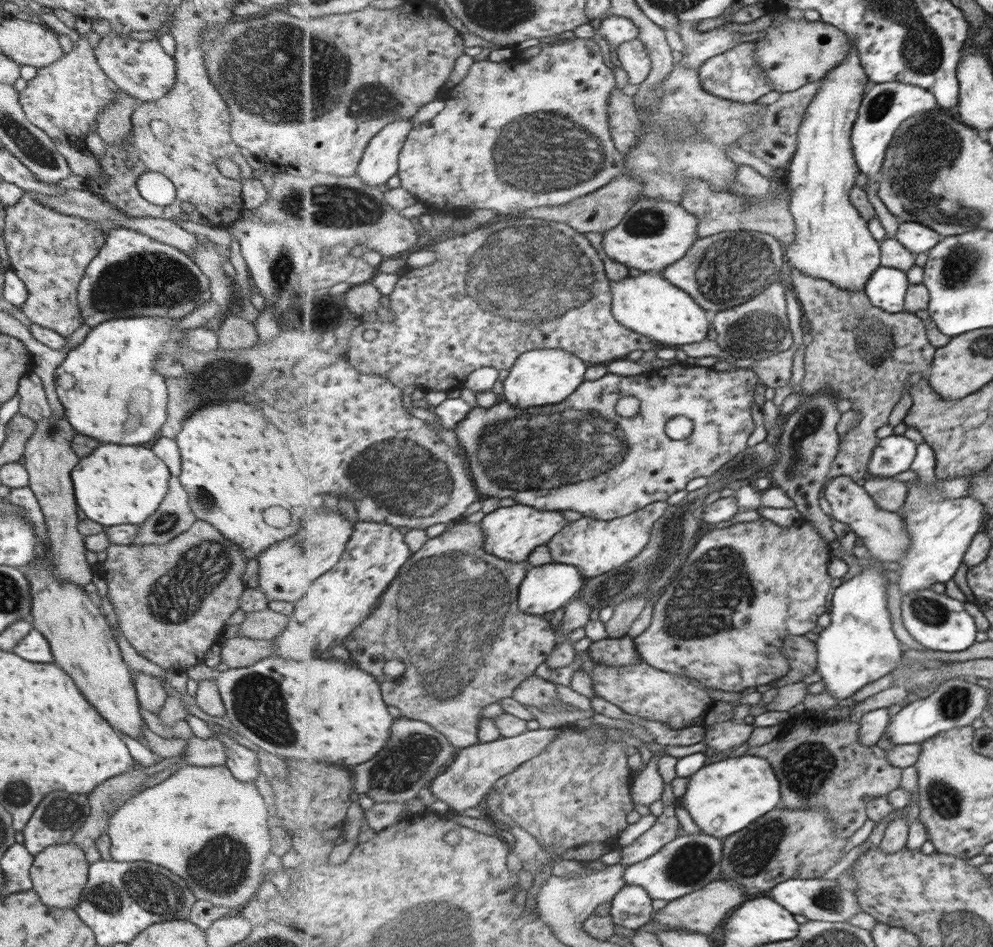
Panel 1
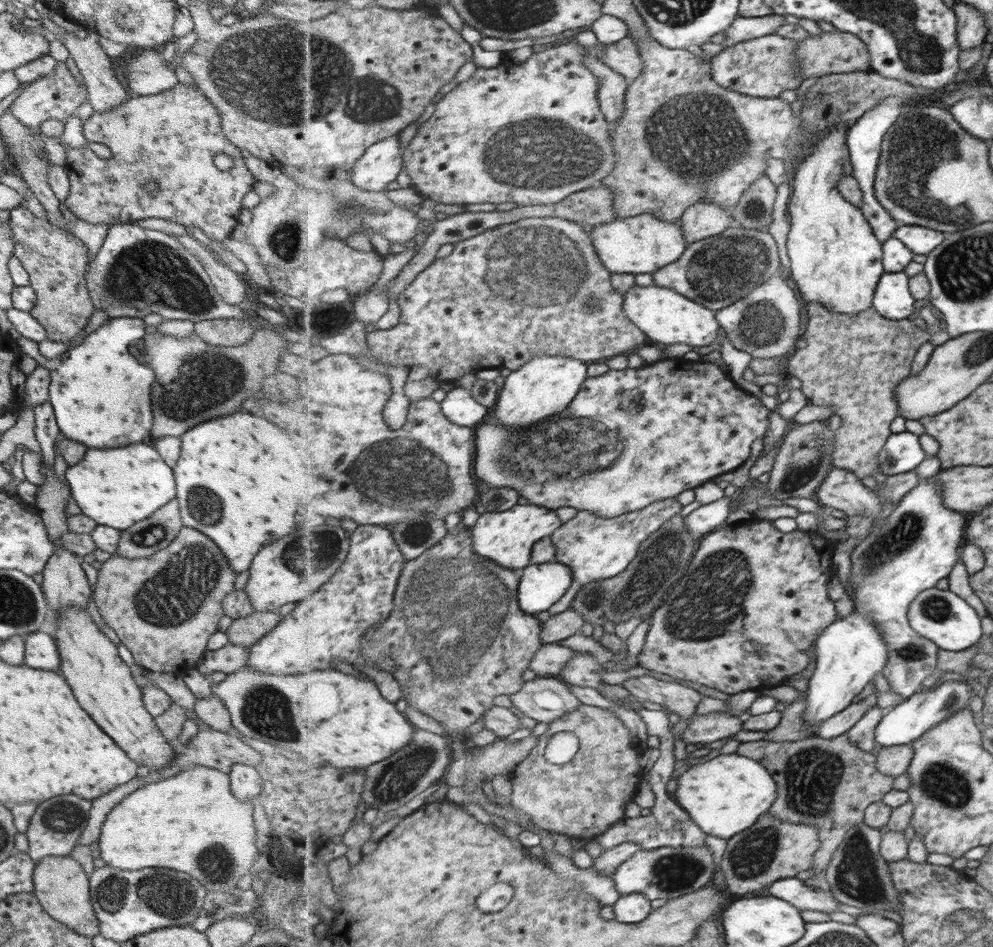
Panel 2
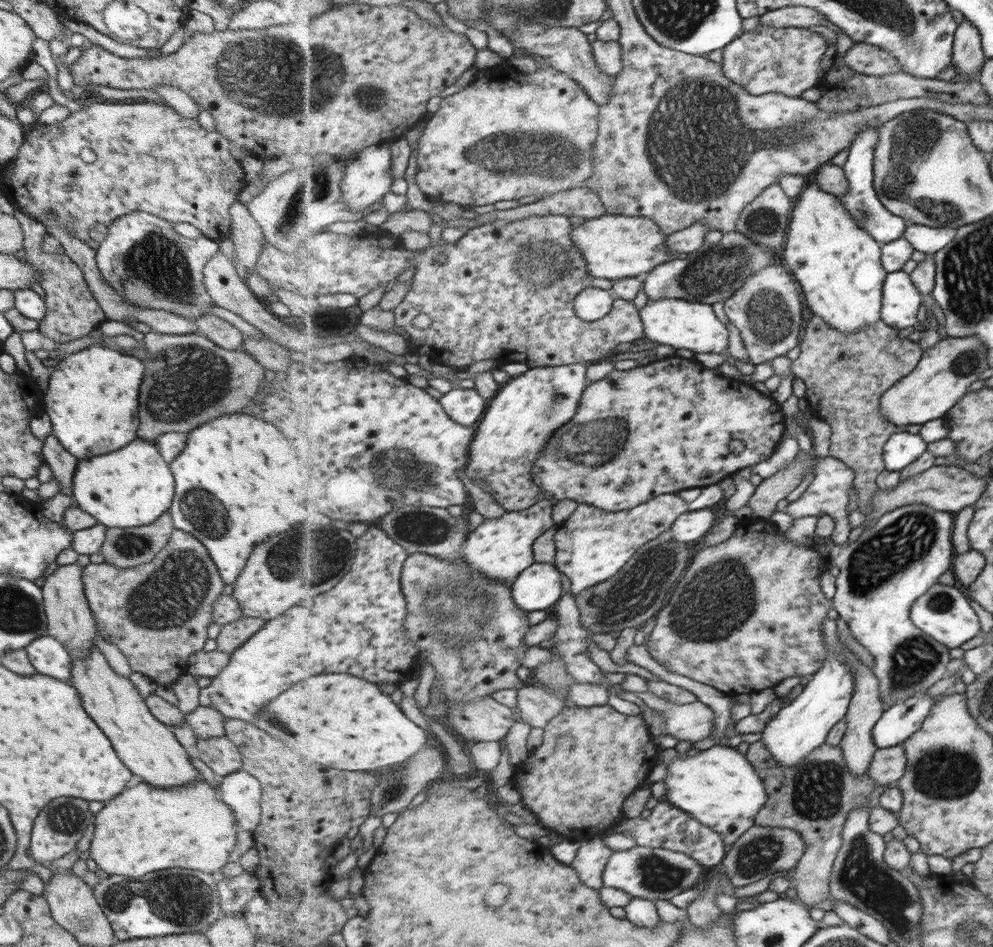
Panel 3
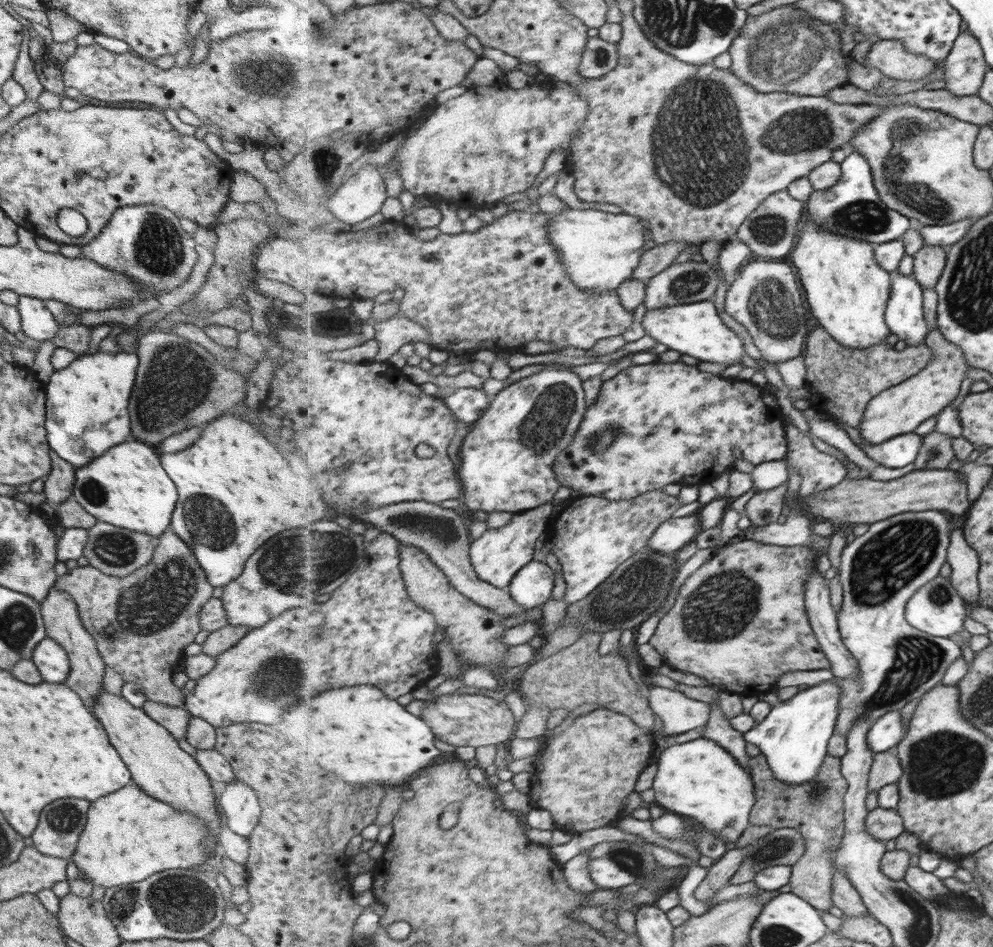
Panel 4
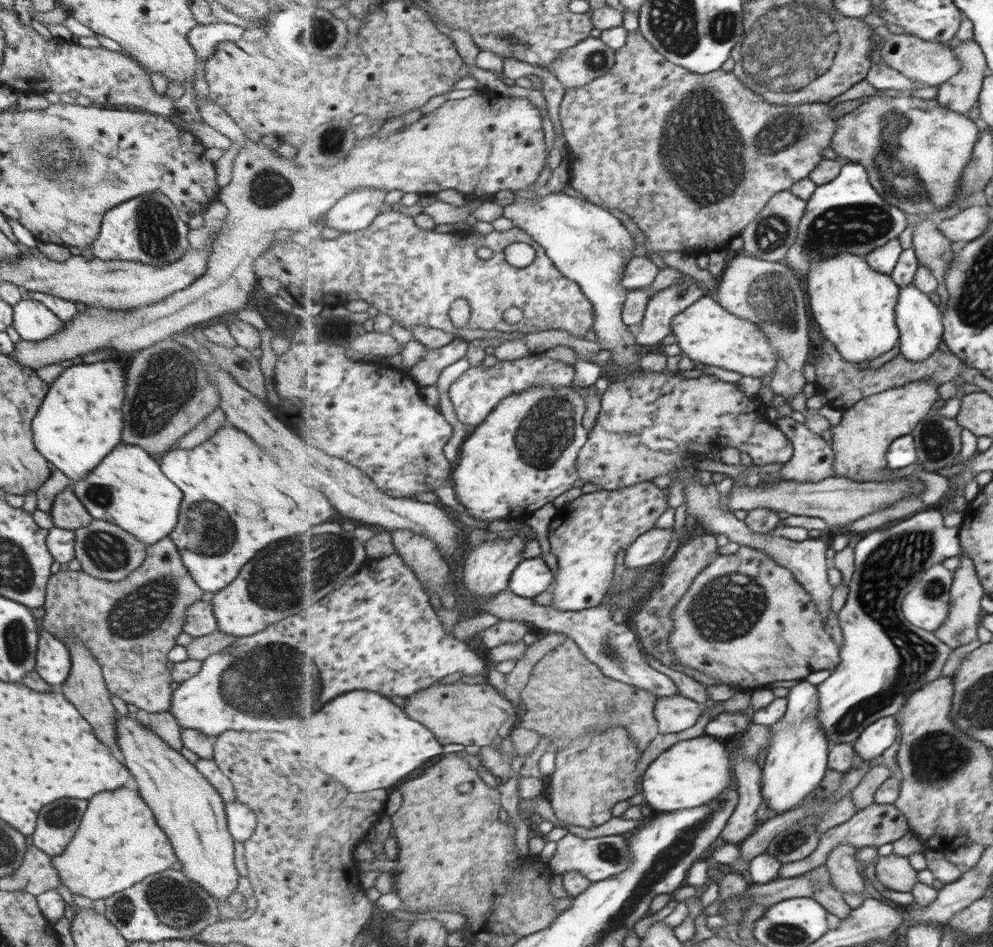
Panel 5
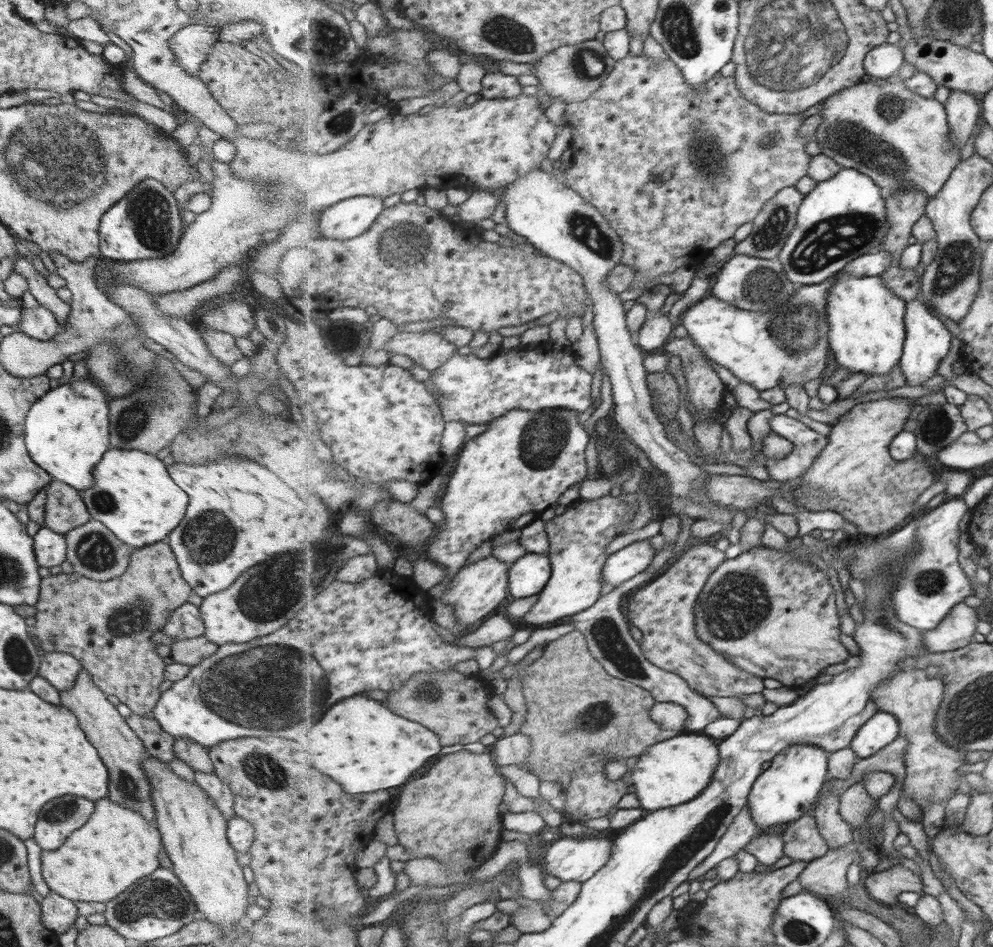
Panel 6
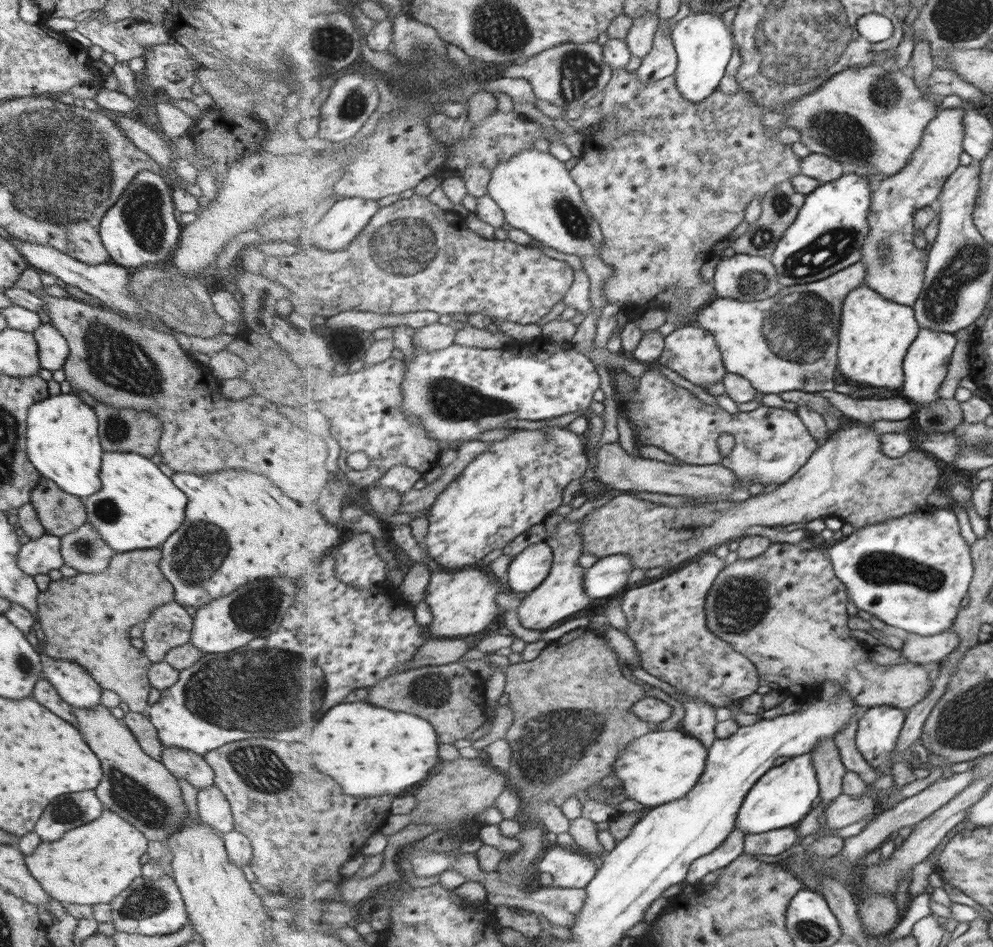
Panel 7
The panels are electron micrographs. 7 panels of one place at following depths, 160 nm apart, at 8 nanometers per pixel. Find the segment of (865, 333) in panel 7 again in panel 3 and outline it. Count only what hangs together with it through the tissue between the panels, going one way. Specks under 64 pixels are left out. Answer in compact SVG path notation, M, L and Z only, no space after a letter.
M817 171L796 199L783 257L803 286L812 313L843 334L857 334L883 316L883 289L889 273L882 263L883 244L859 226L841 198L824 191L815 177Z

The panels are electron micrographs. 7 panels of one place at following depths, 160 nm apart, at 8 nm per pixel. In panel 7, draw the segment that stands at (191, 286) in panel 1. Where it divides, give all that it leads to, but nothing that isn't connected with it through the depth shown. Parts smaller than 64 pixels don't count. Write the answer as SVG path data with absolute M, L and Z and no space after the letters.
M138 172L119 198L104 212L98 226L101 244L110 261L128 269L147 264L162 265L177 247L180 229L171 200L171 190L158 174Z

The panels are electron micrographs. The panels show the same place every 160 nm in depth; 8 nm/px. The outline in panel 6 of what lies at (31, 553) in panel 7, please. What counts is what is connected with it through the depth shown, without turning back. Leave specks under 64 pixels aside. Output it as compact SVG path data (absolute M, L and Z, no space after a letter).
M41 527L32 536L32 547L39 566L49 568L66 560L66 540L64 535Z

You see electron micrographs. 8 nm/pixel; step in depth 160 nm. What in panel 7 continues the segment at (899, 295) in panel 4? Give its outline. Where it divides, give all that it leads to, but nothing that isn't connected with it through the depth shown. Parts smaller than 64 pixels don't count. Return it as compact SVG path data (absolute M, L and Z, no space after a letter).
M922 328L918 338L911 344L911 348L904 362L905 384L902 394L918 406L939 400L938 390L943 386L945 378L949 376L949 364L957 348L957 338L951 334L935 332L929 328Z

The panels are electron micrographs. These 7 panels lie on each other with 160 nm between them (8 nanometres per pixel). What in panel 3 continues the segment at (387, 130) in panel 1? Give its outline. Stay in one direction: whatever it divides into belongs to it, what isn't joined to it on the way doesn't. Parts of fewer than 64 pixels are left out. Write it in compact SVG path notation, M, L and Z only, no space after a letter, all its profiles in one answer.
M381 142L363 150L355 159L352 159L346 168L346 175L342 180L341 204L351 211L360 212L373 206L375 202L384 199L391 192L394 174L392 173L391 142Z

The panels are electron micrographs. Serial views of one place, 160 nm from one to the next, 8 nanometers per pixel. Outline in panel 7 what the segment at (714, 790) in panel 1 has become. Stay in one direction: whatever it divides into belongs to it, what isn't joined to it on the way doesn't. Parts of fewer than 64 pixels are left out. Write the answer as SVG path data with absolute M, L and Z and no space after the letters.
M652 730L636 738L622 756L614 762L613 774L620 779L621 790L627 799L637 800L644 806L662 806L687 797L698 785L709 763L710 749L704 742L684 730Z

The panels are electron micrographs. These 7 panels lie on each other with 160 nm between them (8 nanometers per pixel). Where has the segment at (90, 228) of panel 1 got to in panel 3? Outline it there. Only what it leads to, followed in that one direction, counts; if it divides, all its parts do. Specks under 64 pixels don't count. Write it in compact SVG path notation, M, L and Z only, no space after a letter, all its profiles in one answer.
M15 208L12 217L20 224L23 235L24 260L40 272L39 286L45 294L43 301L45 316L38 324L38 332L43 337L51 339L57 343L73 341L86 336L90 331L96 329L100 323L106 321L101 307L97 305L88 286L84 281L79 267L63 252L59 254L47 254L41 250L43 237L46 235L45 227L34 218Z

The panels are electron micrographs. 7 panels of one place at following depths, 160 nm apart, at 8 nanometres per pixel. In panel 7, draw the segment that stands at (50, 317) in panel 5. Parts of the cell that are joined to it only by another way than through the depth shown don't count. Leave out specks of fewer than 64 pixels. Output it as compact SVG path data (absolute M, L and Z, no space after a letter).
M39 324L31 333L38 352L41 369L53 372L62 369L68 355L68 346L51 324Z

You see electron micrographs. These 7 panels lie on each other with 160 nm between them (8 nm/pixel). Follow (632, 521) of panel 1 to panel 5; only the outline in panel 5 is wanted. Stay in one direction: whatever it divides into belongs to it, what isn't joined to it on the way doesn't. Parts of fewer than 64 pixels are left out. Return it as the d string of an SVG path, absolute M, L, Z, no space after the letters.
M640 482L619 490L583 493L557 511L549 525L551 552L558 558L553 605L567 611L599 606L615 578L617 554L629 549L667 512L667 494L653 482Z

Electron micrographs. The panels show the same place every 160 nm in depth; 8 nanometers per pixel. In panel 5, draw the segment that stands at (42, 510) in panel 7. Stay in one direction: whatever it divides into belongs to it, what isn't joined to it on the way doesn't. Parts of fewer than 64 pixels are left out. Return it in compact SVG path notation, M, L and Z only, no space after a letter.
M69 486L55 495L48 514L52 518L53 527L65 530L87 526L93 519Z

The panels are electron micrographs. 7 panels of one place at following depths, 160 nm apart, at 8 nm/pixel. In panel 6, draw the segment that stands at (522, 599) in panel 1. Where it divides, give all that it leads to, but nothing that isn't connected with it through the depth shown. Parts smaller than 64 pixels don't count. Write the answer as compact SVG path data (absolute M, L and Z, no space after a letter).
M527 553L510 568L510 595L525 599L542 593L552 577L549 554Z

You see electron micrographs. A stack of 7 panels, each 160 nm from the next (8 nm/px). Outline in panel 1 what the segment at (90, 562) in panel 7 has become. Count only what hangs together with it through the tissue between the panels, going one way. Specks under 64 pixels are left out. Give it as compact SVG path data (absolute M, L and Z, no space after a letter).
M169 478L168 482L169 488L165 498L161 500L155 514L151 514L145 522L140 524L136 539L131 545L165 544L196 521L189 510L187 494L179 486L177 478Z

